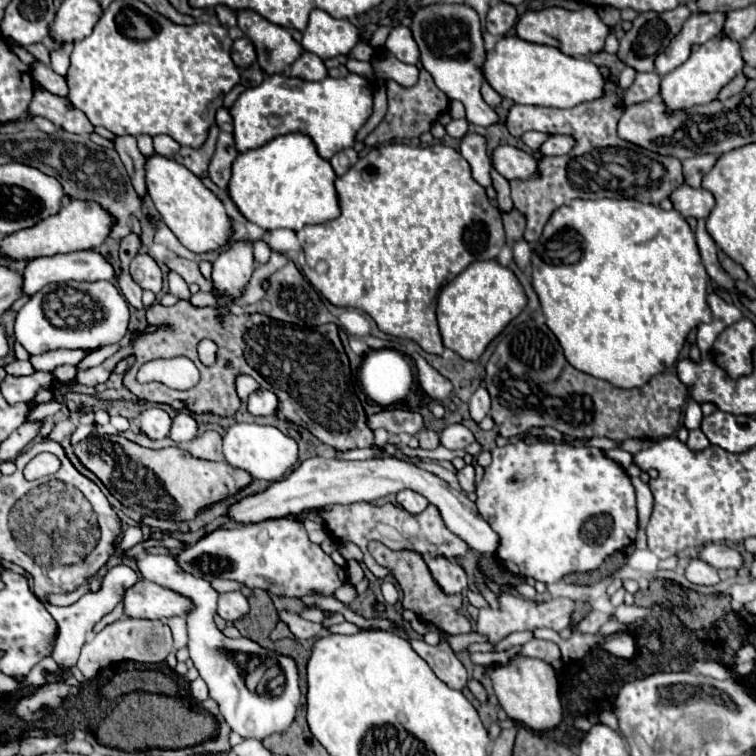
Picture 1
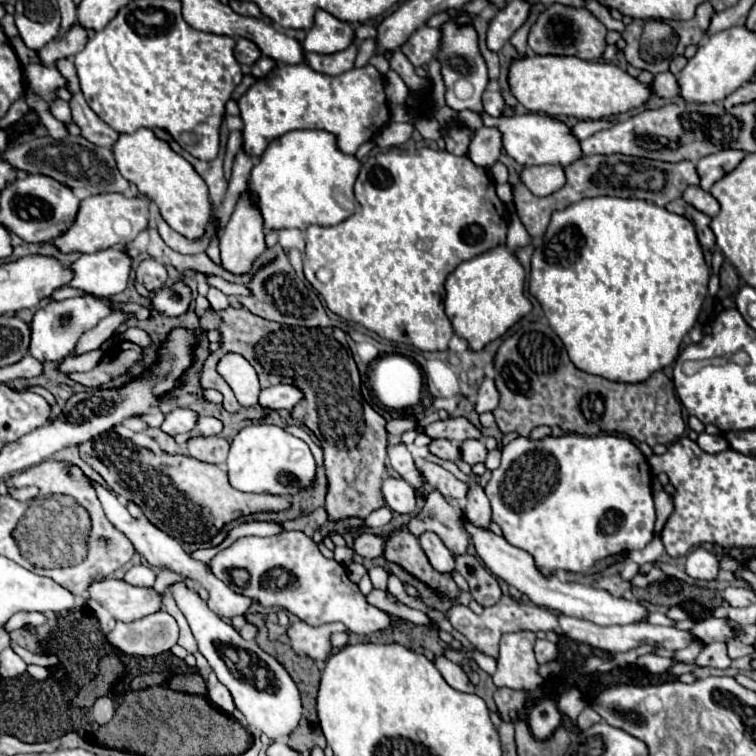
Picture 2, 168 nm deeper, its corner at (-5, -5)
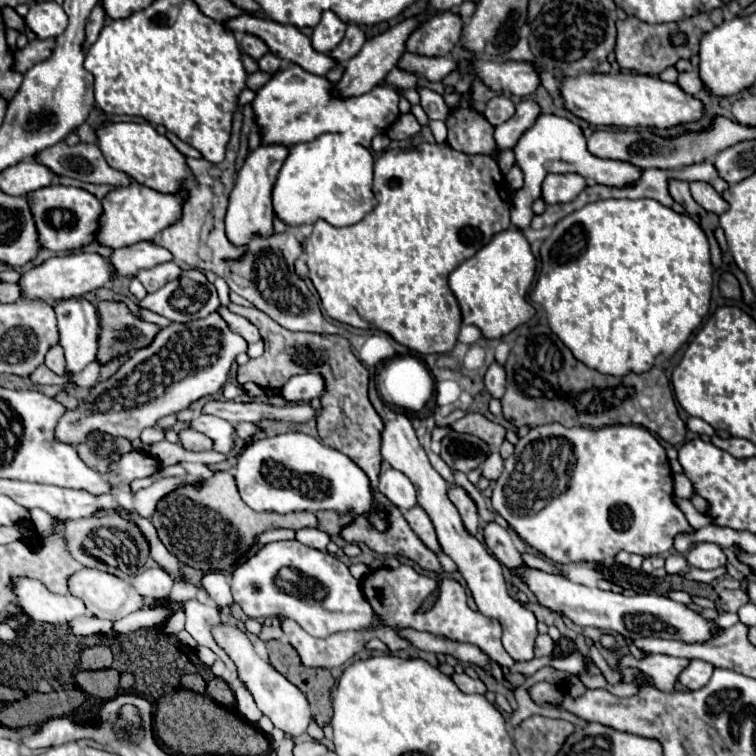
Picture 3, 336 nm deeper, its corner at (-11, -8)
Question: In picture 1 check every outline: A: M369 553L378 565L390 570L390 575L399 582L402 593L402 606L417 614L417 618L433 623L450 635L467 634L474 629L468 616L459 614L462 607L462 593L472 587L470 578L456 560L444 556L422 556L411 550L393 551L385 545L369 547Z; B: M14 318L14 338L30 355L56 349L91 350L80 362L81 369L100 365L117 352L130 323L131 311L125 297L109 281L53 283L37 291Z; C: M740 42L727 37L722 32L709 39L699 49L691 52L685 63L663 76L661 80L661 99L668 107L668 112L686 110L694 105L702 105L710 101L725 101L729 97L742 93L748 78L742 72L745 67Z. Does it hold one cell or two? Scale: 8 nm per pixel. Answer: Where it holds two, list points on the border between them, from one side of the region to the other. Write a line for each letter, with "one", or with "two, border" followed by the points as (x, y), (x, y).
A: two, border (424, 556), (424, 563), (439, 586), (447, 593), (461, 593)
B: two, border (118, 345), (116, 343), (105, 345), (91, 352)
C: two, border (742, 72), (739, 72), (718, 93), (718, 99)

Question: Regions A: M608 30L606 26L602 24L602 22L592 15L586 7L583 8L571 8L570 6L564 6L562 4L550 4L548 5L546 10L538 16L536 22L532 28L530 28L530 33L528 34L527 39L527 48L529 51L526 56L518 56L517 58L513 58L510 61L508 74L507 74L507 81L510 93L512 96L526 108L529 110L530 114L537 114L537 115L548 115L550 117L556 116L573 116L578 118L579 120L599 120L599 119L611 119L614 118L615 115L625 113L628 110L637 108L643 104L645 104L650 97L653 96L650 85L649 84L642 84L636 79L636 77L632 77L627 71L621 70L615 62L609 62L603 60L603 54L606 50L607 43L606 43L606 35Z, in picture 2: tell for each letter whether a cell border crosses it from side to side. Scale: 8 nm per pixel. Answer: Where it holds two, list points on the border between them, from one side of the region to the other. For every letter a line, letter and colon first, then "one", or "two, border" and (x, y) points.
A: two, border (528, 52), (532, 54), (575, 55), (582, 59), (602, 60)

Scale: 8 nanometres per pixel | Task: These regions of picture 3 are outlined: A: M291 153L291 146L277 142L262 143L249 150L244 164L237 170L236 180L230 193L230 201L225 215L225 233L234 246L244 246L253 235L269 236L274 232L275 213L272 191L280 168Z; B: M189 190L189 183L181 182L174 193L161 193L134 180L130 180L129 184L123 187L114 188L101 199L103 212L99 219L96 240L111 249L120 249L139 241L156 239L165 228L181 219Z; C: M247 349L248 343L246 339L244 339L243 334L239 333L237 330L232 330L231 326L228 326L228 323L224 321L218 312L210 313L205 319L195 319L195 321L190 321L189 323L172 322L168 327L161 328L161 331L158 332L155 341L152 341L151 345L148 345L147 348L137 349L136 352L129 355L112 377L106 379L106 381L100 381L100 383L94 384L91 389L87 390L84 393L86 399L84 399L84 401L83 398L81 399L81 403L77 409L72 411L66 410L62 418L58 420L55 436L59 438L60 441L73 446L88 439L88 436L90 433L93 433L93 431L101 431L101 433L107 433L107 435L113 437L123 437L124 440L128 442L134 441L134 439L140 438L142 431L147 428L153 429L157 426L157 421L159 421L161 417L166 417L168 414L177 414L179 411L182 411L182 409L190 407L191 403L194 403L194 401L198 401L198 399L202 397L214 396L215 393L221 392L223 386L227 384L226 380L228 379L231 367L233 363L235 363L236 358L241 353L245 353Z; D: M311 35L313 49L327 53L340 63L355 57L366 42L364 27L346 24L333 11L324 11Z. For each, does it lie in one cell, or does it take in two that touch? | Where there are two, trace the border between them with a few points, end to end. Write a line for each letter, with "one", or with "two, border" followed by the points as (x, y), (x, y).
A: one
B: one
C: one
D: two, border (347, 24), (341, 40), (328, 53)

